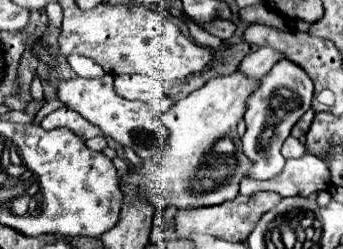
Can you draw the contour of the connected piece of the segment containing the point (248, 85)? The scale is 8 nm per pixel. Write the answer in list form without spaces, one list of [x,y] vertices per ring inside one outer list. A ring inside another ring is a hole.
[[[233,72],[209,80],[203,88],[171,106],[163,116],[169,136],[161,146],[159,158],[151,160],[151,166],[143,170],[147,186],[157,184],[157,188],[151,188],[157,196],[171,202],[177,210],[193,210],[221,204],[239,194],[239,182],[253,168],[253,160],[241,148],[237,124],[243,118],[245,100],[257,84],[259,80],[245,80],[245,76]],[[225,138],[231,140],[229,150],[219,144]]]

